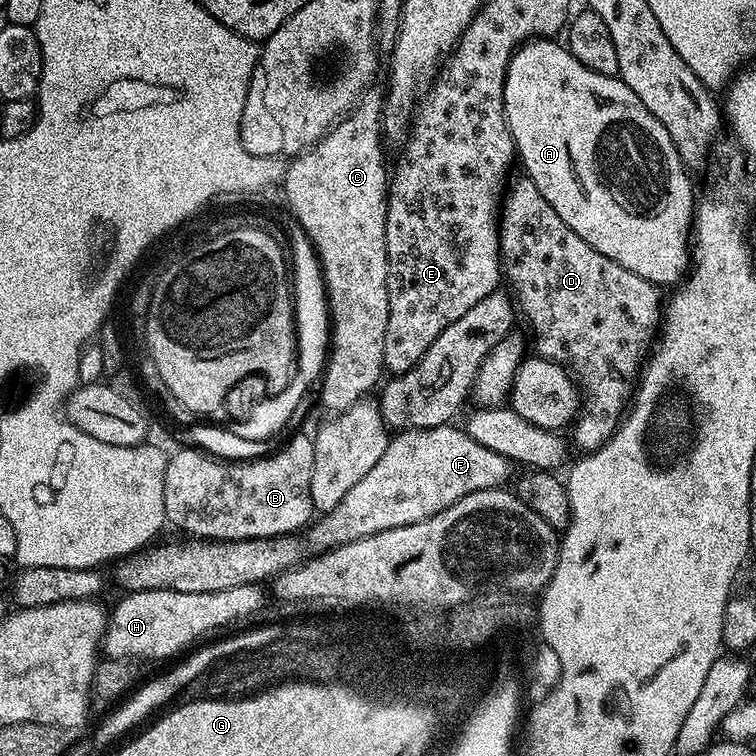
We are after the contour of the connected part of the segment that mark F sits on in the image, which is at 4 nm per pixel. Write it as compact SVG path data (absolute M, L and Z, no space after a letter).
M443 424L437 428L415 428L410 432L393 435L382 458L374 462L370 474L366 474L366 478L362 478L362 482L358 482L350 490L350 494L346 494L346 498L338 502L338 506L323 513L319 517L320 521L317 519L307 529L308 548L311 551L309 553L323 554L340 544L349 544L370 534L378 534L382 530L394 530L398 526L410 526L414 522L422 522L431 516L439 516L450 506L454 506L454 502L466 498L466 494L507 485L509 483L507 480L513 479L513 462L502 454L480 445L474 438L468 436L463 427L456 427L452 424Z

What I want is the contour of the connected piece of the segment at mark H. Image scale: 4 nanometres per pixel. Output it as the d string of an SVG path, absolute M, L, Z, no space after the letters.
M247 584L246 586L233 586L231 590L218 590L210 594L182 594L178 590L142 590L141 592L130 592L121 595L116 609L111 609L108 617L108 628L104 631L102 641L102 652L105 657L114 660L168 660L171 656L179 657L183 648L191 649L197 642L203 641L207 632L215 628L224 628L227 624L236 624L255 612L264 608L265 589L258 584Z

